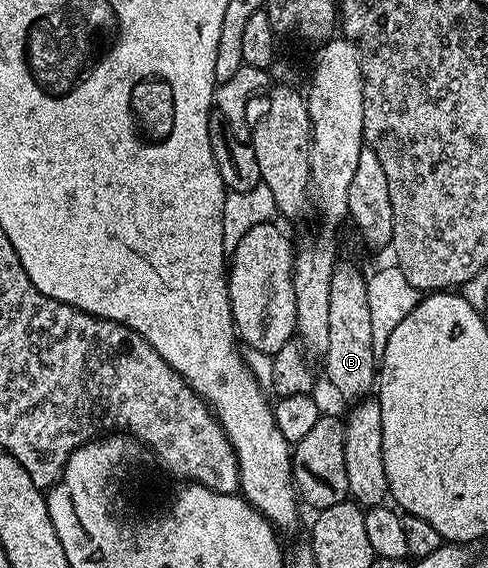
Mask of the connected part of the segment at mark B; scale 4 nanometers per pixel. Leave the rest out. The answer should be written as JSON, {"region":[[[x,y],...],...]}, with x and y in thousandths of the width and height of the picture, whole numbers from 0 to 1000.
{"region":[[[705,460],[693,461],[678,481],[678,532],[670,621],[662,629],[674,674],[713,706],[740,706],[766,687],[777,658],[777,629],[760,607],[760,542],[752,530],[750,479]]]}

